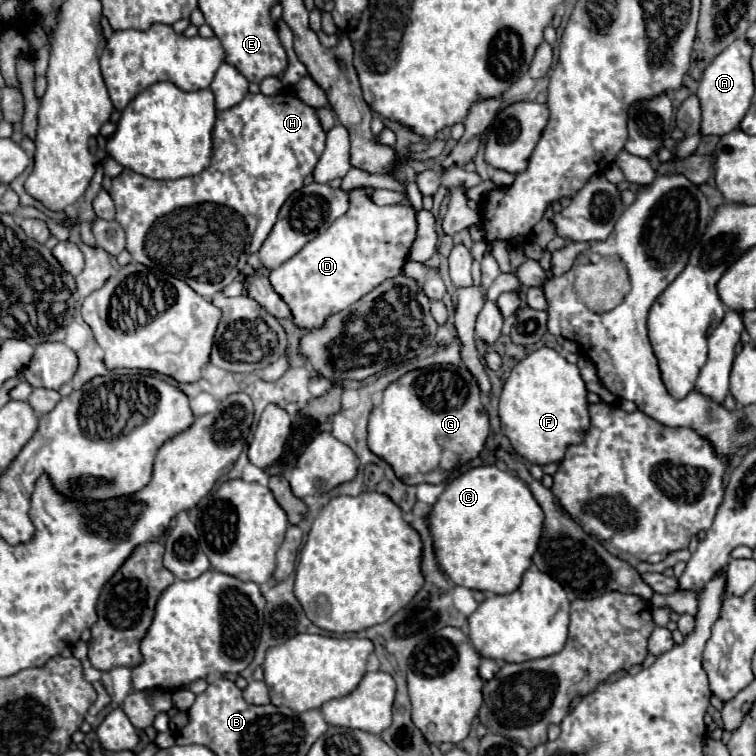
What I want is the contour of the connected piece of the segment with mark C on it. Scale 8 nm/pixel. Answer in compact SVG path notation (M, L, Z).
M478 466L454 478L440 494L430 518L440 568L454 584L492 594L510 594L520 586L542 528L544 512L530 488L516 474L498 466Z

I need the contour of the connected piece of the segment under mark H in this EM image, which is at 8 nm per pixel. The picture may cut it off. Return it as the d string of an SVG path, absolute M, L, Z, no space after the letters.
M284 88L276 96L248 94L240 104L216 114L210 166L200 174L178 180L152 180L132 170L124 170L112 180L110 196L116 204L116 222L120 222L126 232L128 252L136 262L172 274L184 280L200 296L212 298L240 276L240 260L260 250L276 222L280 206L292 192L302 188L304 178L312 174L324 152L324 142L326 134L320 126L316 108L294 96L292 88Z

